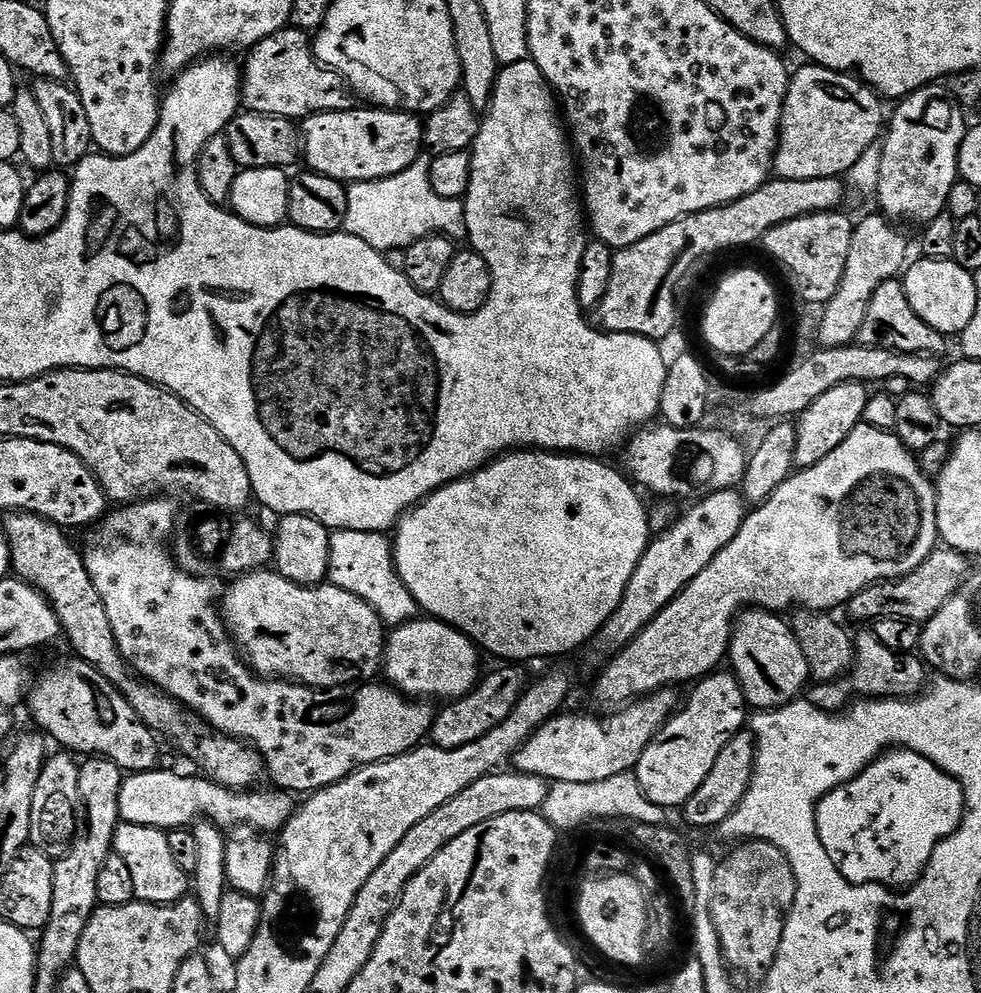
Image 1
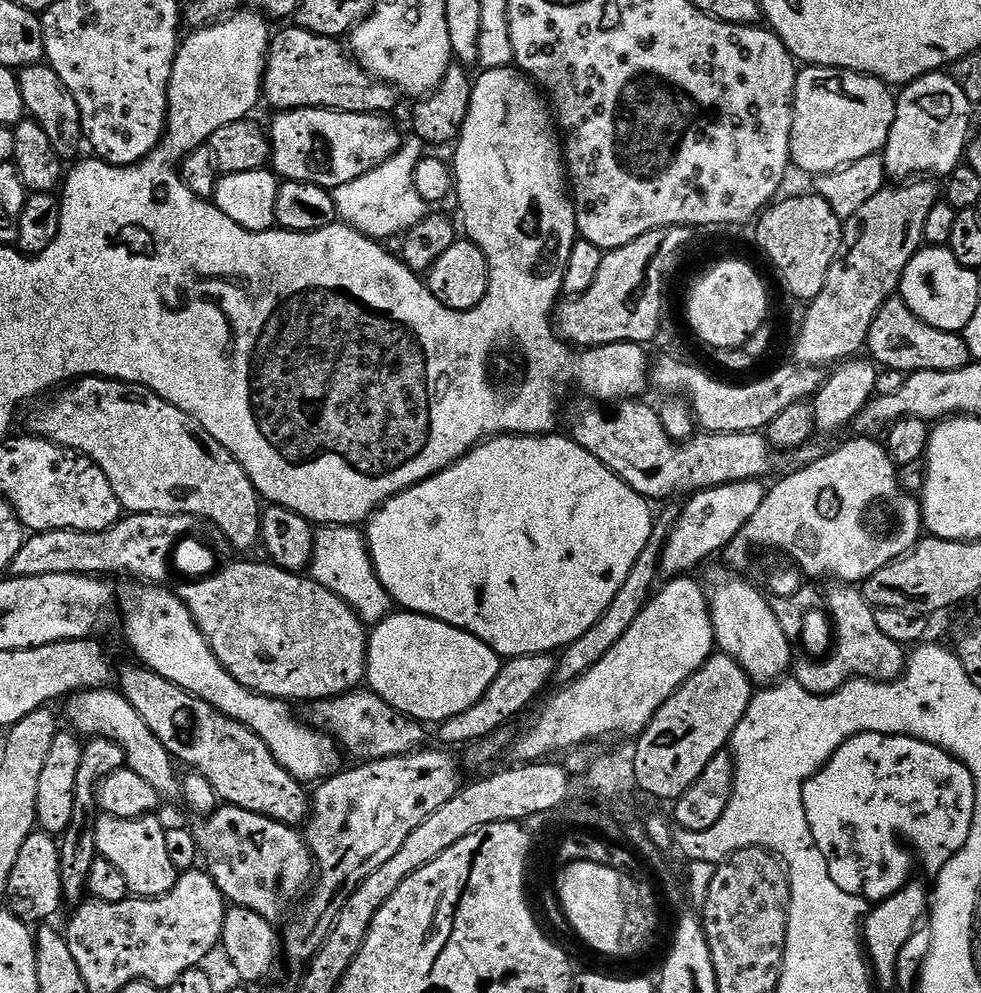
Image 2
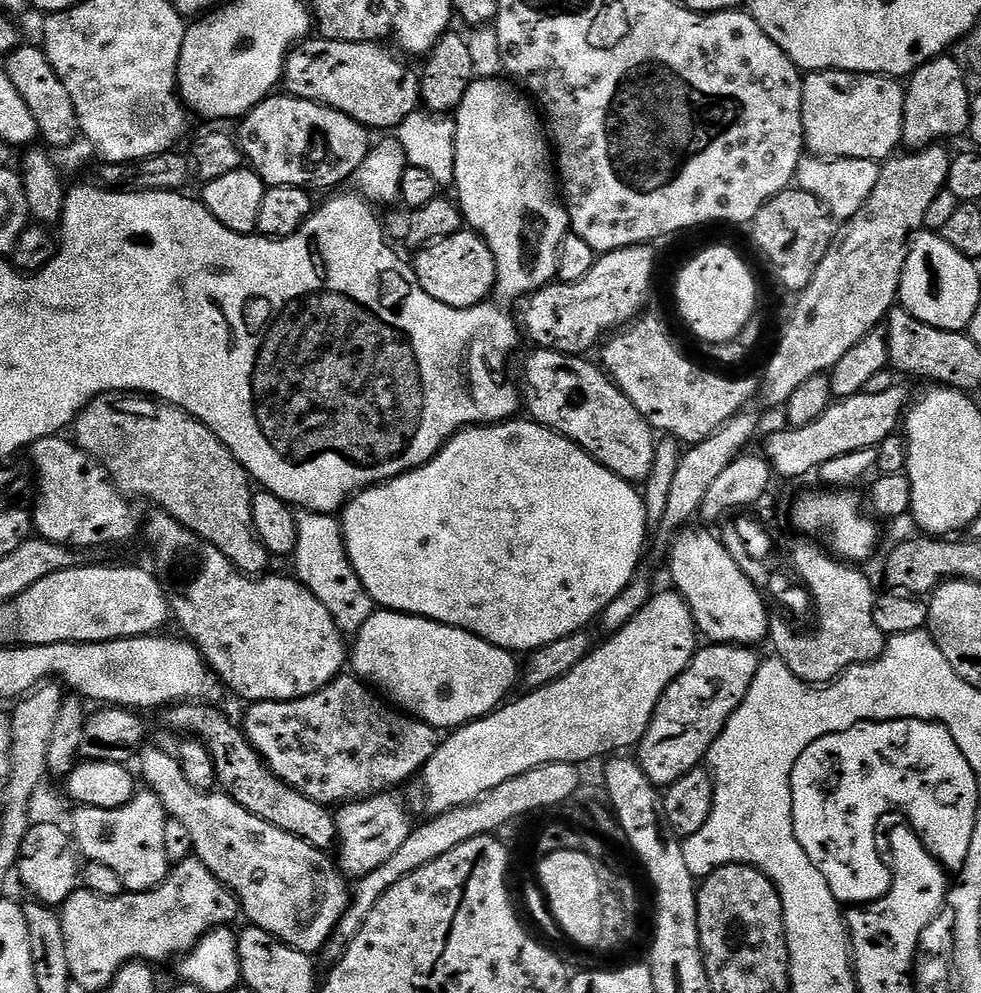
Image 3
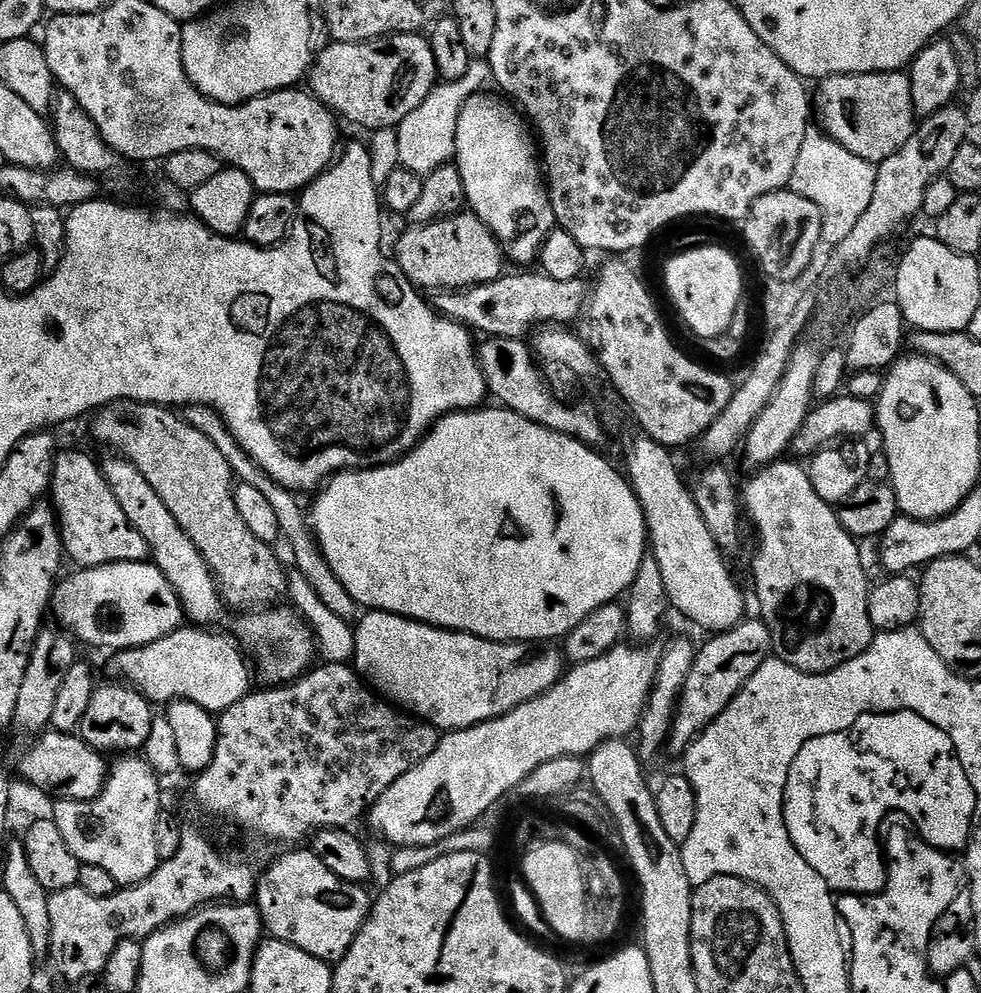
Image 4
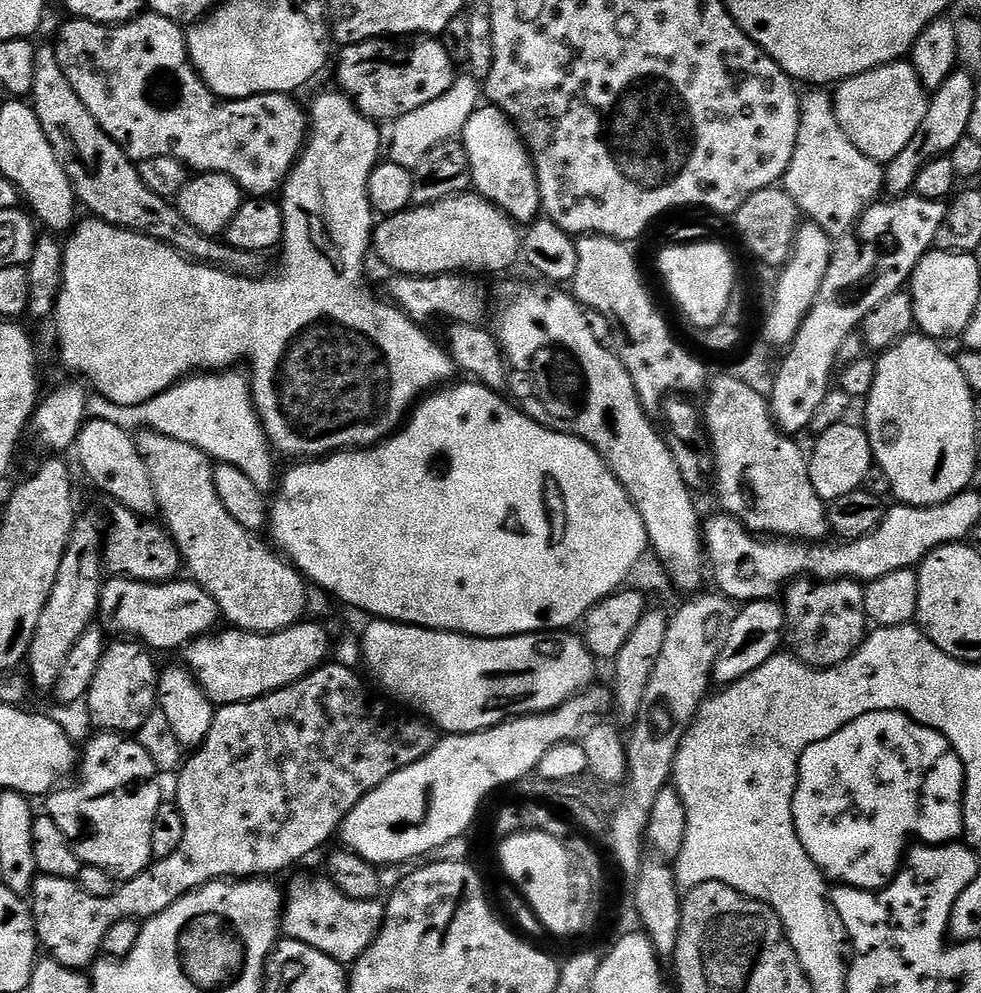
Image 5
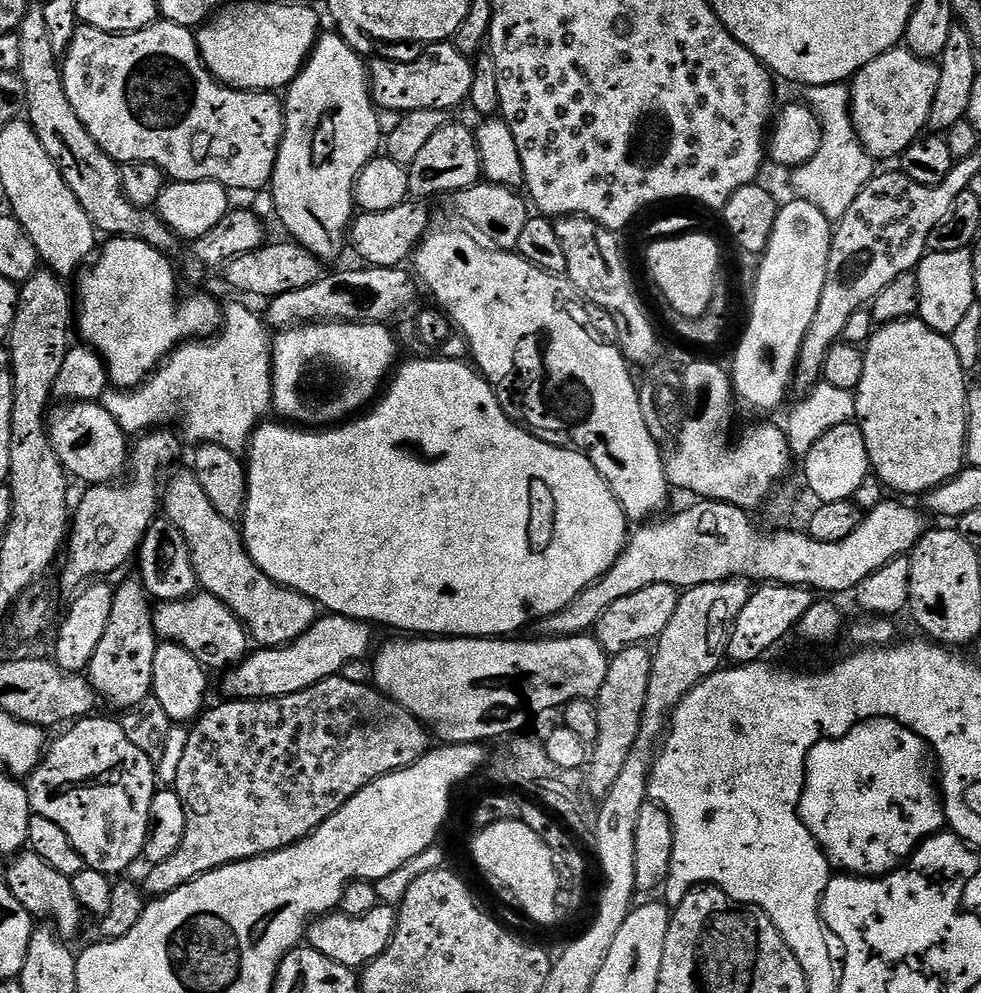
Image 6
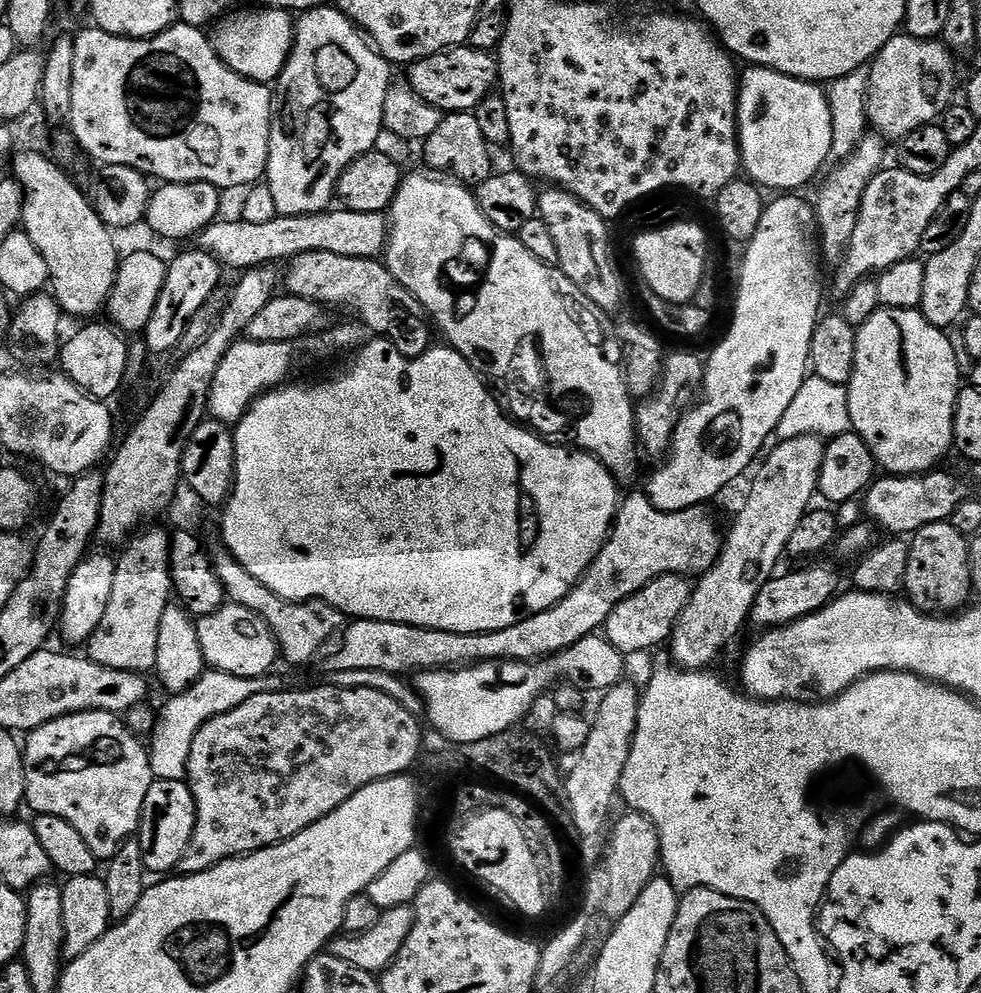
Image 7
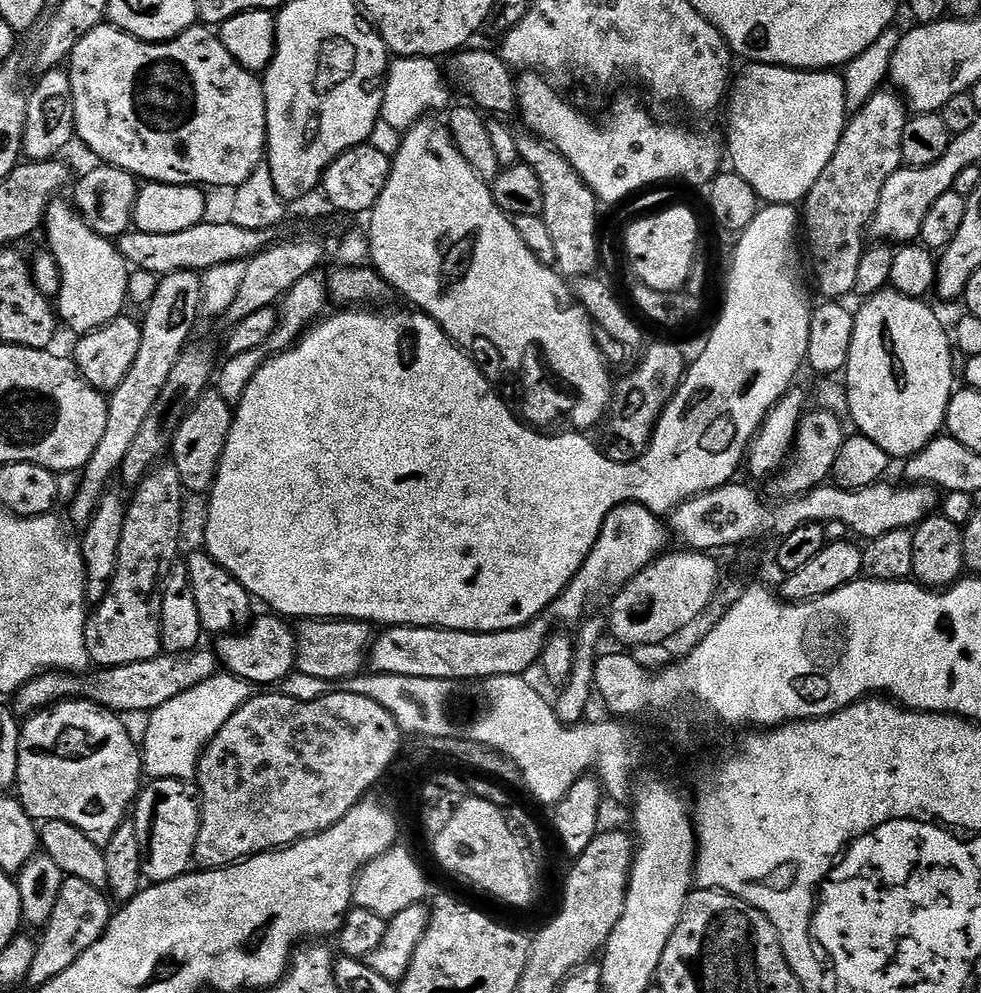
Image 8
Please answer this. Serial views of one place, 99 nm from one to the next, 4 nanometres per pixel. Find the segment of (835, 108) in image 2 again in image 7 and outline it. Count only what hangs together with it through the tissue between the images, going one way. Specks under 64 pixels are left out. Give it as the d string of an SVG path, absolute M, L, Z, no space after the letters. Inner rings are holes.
M897 34L890 42L886 42L886 46L881 52L876 55L875 60L870 65L869 74L869 92L868 92L868 123L879 135L883 136L885 141L899 142L904 139L906 134L910 134L914 130L918 130L922 126L933 123L937 118L943 117L944 113L953 103L952 95L956 92L956 60L951 48L947 44L941 42L939 39L934 40L919 40L907 34Z

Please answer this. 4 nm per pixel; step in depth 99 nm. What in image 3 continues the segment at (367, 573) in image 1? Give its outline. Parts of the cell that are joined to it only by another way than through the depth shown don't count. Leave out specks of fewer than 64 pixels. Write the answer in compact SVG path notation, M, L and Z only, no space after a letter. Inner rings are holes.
M300 510L296 512L296 525L298 526L298 542L294 553L296 560L295 579L305 584L330 610L330 618L340 627L345 634L355 634L366 626L366 622L377 611L377 604L372 601L366 586L358 578L354 566L348 557L348 551L344 545L342 524L335 515L326 512L309 512Z

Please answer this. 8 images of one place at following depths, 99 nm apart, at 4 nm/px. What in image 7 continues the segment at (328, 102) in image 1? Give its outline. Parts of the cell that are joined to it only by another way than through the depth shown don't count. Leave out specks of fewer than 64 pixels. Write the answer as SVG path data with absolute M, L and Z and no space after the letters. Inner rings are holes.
M471 46L447 48L444 52L430 54L416 60L407 69L406 83L430 106L445 114L449 112L475 113L477 106L493 95L498 84L498 60L493 53L483 52Z

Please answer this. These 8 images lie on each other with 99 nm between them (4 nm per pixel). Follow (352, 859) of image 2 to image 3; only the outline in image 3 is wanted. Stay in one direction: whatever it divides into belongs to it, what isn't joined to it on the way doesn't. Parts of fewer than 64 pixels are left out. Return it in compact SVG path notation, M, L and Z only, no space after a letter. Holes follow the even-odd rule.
M399 791L378 792L375 796L366 796L363 800L353 800L335 813L336 835L338 837L338 867L345 877L359 878L378 870L402 842L412 832L414 819L408 813Z

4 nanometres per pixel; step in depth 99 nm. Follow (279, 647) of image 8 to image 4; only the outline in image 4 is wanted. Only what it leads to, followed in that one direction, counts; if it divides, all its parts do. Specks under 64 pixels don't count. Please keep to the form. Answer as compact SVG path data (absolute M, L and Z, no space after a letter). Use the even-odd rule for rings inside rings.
M118 562L97 568L81 568L73 573L73 576L65 575L57 583L51 607L54 616L56 612L60 619L59 627L71 633L81 645L93 644L96 648L111 650L141 648L150 642L158 642L158 638L166 638L166 634L178 630L185 623L184 607L174 586L166 582L166 574L151 562Z

